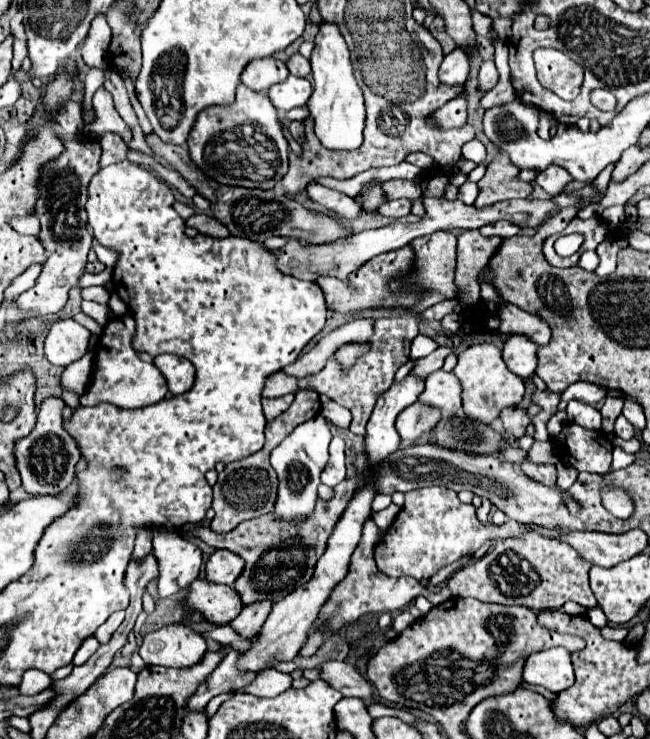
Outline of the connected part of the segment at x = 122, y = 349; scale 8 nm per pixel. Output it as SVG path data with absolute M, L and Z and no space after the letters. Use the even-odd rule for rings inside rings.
M131 315L111 317L109 323L103 327L99 335L95 361L93 361L93 375L89 381L87 391L81 395L81 405L95 405L101 401L113 403L125 409L137 409L145 405L159 403L167 395L167 383L161 371L153 363L145 363L131 347L131 337L135 335L135 321Z

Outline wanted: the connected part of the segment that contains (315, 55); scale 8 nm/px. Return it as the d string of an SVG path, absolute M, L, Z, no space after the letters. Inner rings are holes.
M321 23L315 35L315 49L311 53L313 67L313 95L309 99L309 113L315 119L315 135L327 149L357 149L363 143L363 93L355 81L347 43L337 23Z

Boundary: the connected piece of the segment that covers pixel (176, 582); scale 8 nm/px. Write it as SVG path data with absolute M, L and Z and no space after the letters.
M153 531L153 555L159 565L159 597L171 597L199 577L203 563L197 545L173 531Z

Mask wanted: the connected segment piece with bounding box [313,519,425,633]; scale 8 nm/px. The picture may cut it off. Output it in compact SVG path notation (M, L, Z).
M367 519L363 523L363 535L359 545L355 547L353 555L351 555L351 563L349 563L349 571L345 575L345 579L341 579L335 589L331 591L329 599L323 603L317 621L313 623L313 627L325 627L327 633L335 633L345 625L355 623L361 615L367 613L383 613L383 611L397 611L397 609L405 609L415 597L425 593L425 587L413 579L413 577L387 577L383 575L377 567L375 567L375 559L373 559L373 545L377 541L377 535L381 533L381 529L373 523L373 519Z

